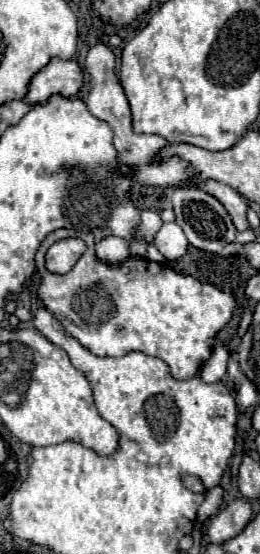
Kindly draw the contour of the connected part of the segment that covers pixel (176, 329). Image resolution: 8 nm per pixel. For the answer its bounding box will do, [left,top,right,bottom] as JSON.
[35,228,235,380]

